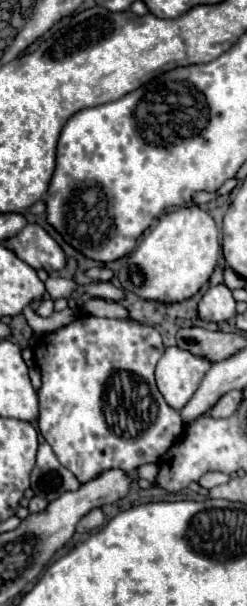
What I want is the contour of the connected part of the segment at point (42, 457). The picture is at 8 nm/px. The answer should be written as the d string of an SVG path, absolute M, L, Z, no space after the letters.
M48 442L40 444L36 466L40 470L40 472L32 472L32 490L36 496L42 496L48 502L52 502L64 492L80 488L78 478L58 462Z

